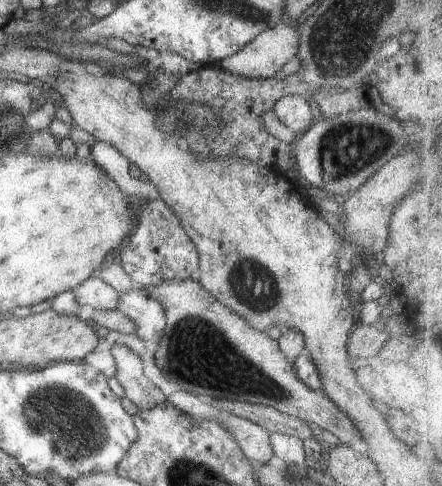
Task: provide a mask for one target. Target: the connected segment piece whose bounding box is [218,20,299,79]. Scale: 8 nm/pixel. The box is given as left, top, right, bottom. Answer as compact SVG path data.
M285 20L282 24L266 29L253 38L238 52L218 62L218 66L235 75L249 79L274 77L282 66L296 57L299 51L299 31L297 25Z

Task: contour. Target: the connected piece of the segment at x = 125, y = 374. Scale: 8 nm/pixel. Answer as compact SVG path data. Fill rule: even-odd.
M115 345L111 349L116 362L115 377L129 398L140 411L152 410L162 404L167 396L144 374L141 356L125 345Z

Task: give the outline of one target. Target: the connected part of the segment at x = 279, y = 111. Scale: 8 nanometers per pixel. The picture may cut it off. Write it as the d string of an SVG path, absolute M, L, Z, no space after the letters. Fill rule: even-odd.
M286 95L281 98L273 110L284 124L285 131L294 131L298 136L307 131L312 124L312 108L303 95Z

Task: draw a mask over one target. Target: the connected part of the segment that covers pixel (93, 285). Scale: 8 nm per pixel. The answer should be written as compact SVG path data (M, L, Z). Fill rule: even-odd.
M99 275L90 276L74 288L76 300L90 304L94 309L114 310L119 303L120 293L106 284Z

